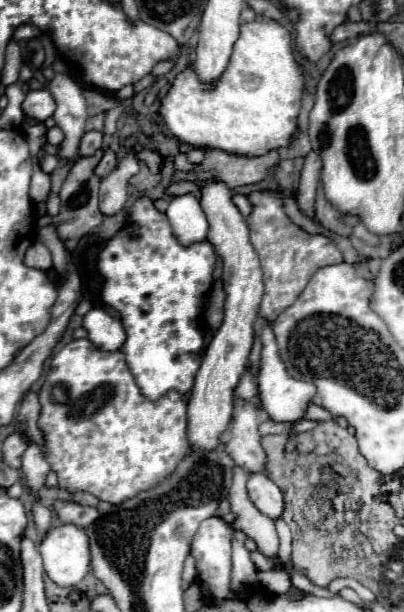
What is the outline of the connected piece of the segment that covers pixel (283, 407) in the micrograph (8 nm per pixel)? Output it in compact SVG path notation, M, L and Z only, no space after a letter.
M265 325L261 329L261 343L263 343L263 349L261 349L261 363L259 363L259 373L257 373L257 391L259 391L259 407L267 413L267 417L275 423L289 423L289 421L301 421L307 413L307 407L311 403L311 399L315 397L317 389L315 385L307 383L307 381L299 381L299 379L293 379L289 373L287 373L287 367L285 363L281 361L279 357L279 351L277 351L277 341L275 341L275 335L271 331L269 325Z

